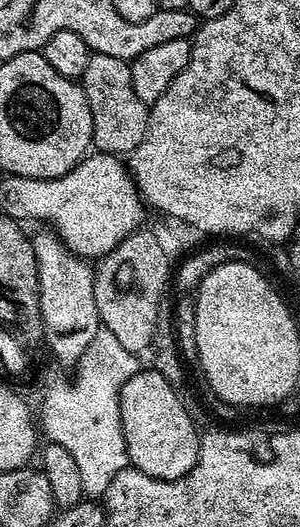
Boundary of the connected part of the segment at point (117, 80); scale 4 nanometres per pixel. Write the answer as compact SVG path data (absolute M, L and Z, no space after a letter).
M91 52L88 68L80 78L80 84L92 111L93 148L99 153L133 154L146 138L150 126L150 111L147 102L142 101L132 87L130 62L116 59L116 55Z

